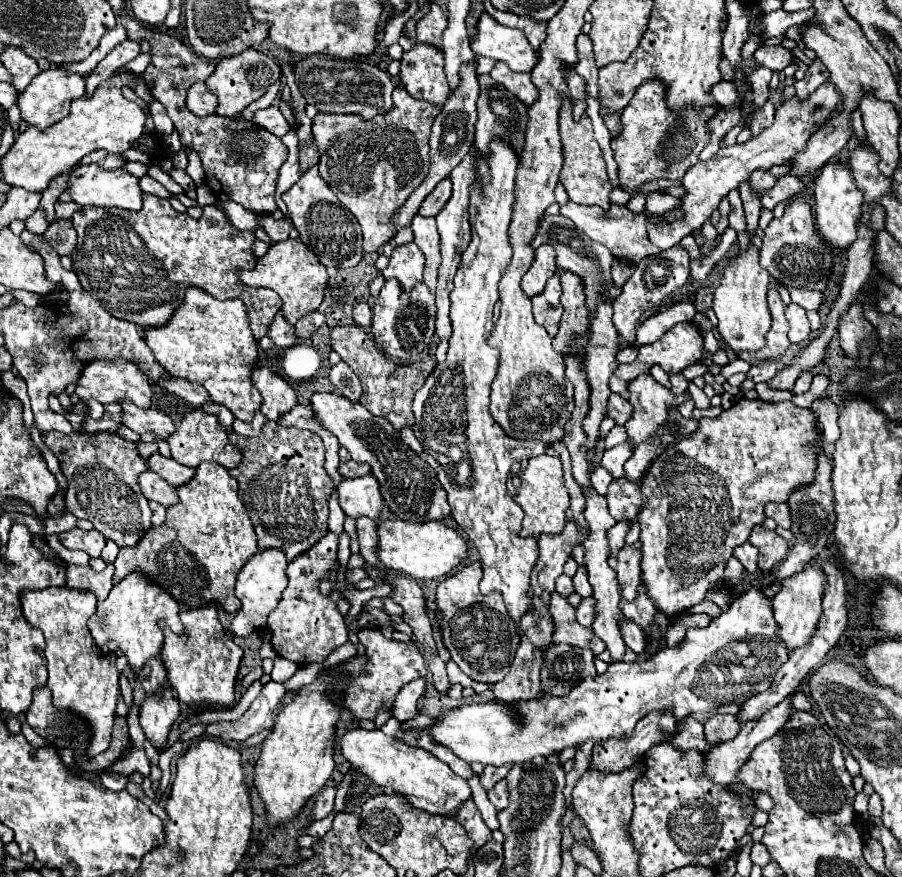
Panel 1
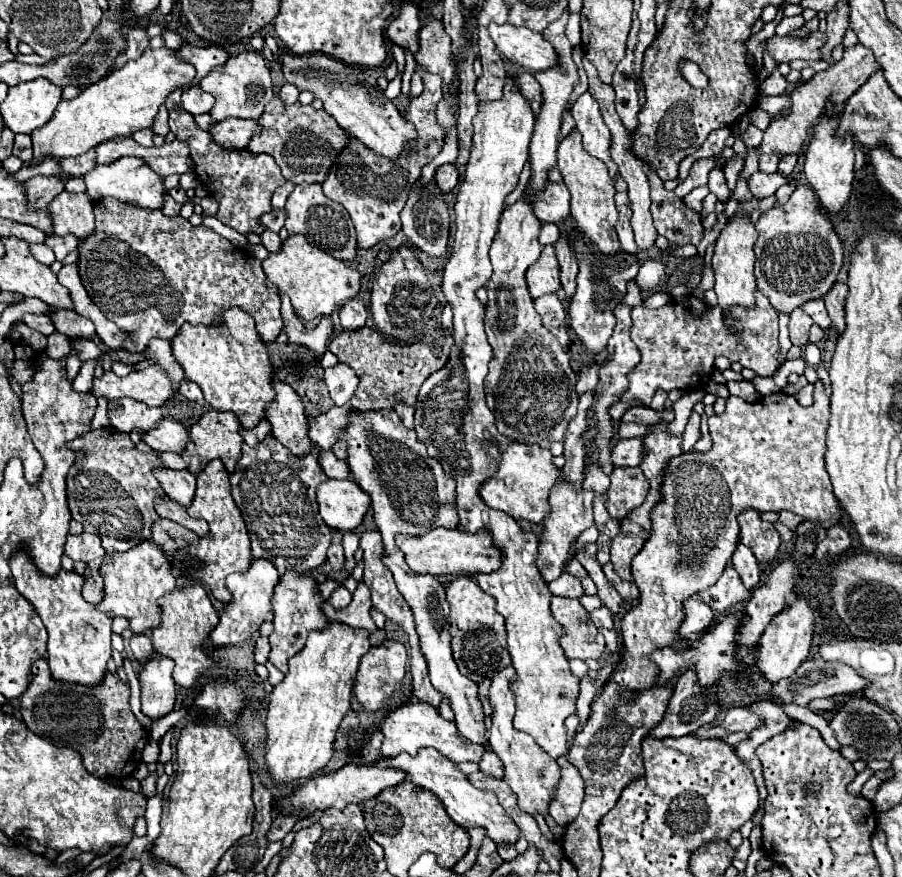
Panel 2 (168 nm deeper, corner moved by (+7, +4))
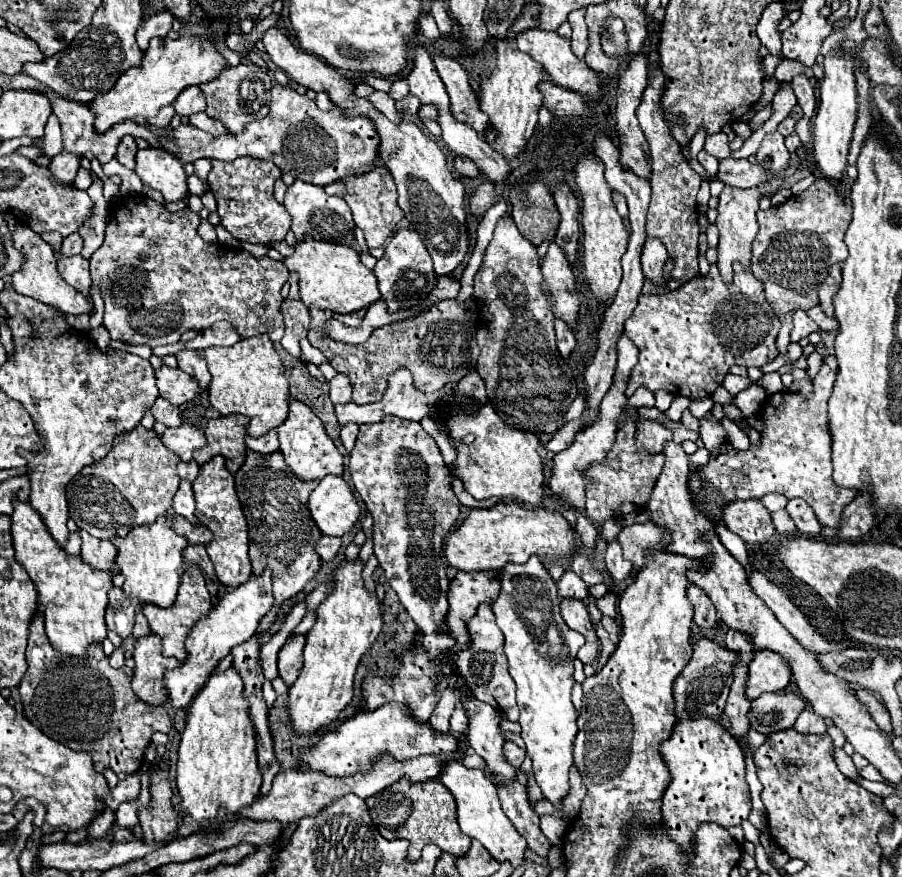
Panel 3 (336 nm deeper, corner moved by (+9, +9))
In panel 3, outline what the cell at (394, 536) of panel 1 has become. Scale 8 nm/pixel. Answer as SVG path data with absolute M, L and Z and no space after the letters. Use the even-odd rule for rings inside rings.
M499 502L487 510L471 510L463 524L451 532L445 544L449 566L465 572L501 570L507 562L527 562L531 554L563 558L575 552L575 532L559 512L529 508L517 502Z

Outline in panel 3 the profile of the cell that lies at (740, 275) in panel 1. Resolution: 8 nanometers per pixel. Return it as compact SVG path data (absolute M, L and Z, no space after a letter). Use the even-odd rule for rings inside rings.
M725 186L721 196L719 196L719 206L717 206L717 220L715 226L719 228L719 244L717 244L717 268L723 278L723 282L731 284L733 282L733 264L739 262L741 266L751 264L751 242L757 234L757 210L759 210L759 198L761 198L761 188L749 188L749 190L739 190Z

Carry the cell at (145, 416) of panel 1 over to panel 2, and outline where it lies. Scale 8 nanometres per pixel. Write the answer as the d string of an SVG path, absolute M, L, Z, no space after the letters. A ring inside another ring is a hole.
M165 419L165 423L161 423L161 427L147 431L143 435L143 441L153 451L171 451L171 453L181 455L189 443L189 431L181 423Z

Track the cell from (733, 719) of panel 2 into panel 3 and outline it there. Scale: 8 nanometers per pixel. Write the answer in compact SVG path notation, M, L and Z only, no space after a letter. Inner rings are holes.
M793 692L763 694L759 700L751 702L747 718L751 718L753 730L761 734L771 734L791 728L805 706L805 700Z

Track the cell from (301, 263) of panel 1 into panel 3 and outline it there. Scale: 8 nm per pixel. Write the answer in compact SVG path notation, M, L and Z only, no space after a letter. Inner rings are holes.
M313 238L299 240L293 250L295 252L291 256L283 258L283 264L289 272L295 272L299 276L299 296L305 306L317 306L325 312L347 314L367 308L381 296L377 290L375 274L361 264L357 250L349 246L319 242Z

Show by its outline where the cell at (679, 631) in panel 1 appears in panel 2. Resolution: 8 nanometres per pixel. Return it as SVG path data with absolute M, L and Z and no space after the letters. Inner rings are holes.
M699 595L685 599L685 623L681 625L681 635L691 637L695 633L703 633L713 623L713 609L701 601Z

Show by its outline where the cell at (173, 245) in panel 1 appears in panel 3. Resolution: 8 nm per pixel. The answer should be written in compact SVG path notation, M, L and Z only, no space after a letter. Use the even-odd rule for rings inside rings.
M137 195L127 197L127 207L123 210L121 206L125 207L124 203L117 201L113 208L110 207L109 220L105 226L105 242L89 258L93 286L99 286L105 302L103 326L109 330L111 340L125 344L147 344L153 348L159 344L179 342L181 334L187 330L203 332L219 320L231 322L237 334L243 338L267 332L271 342L281 340L285 324L281 314L283 296L279 290L289 278L283 262L271 260L269 256L255 258L241 248L205 242L197 234L201 218L189 208L169 212L163 204Z

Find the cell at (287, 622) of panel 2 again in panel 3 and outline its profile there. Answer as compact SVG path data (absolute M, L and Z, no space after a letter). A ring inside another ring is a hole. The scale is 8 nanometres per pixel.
M289 634L283 648L279 650L279 676L287 682L287 686L291 686L291 682L295 682L297 678L297 672L301 668L303 646L305 646L303 634Z

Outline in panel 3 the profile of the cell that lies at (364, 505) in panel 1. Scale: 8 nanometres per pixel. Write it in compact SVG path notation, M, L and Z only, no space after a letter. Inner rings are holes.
M325 476L309 496L309 510L319 530L327 536L343 536L359 520L359 504L341 476Z

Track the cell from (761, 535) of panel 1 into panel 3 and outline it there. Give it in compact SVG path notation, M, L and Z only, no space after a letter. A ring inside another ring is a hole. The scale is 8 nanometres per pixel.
M759 500L731 502L723 512L723 522L747 544L765 544L775 536L771 514Z

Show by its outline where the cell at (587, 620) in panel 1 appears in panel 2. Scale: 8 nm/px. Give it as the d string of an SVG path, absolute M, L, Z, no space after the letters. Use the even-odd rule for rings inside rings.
M601 607L601 609L595 609L589 613L591 615L591 621L595 623L595 627L603 627L603 629L613 629L615 627L615 621L613 621L613 615L607 607Z

